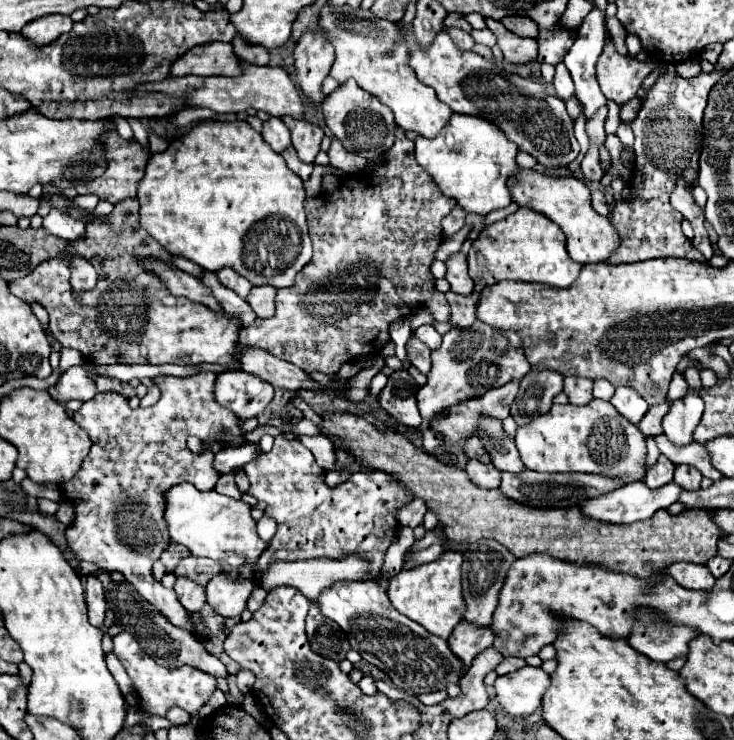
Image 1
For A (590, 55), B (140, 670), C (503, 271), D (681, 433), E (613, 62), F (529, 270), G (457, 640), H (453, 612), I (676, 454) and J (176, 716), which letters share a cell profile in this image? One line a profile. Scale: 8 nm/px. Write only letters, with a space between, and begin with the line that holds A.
A
B
C F
D
E
G
H
I
J

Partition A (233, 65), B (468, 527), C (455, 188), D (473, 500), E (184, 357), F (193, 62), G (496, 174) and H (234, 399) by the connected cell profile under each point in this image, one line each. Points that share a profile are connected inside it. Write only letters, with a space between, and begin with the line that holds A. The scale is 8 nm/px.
A F
B D
C G
E
H

